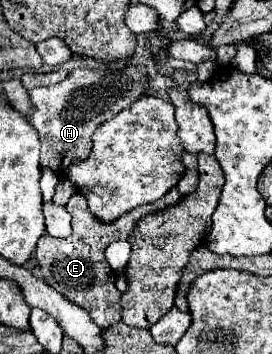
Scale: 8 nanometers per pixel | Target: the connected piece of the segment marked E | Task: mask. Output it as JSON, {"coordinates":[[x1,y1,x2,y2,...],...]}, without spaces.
{"coordinates":[[171,188,163,198,157,202,149,202,143,206,137,206,135,210,123,214,123,218,117,218,115,222,101,222,95,214,91,214,87,206,87,198,81,192,75,192,67,204,69,214,73,216,73,234,69,238,51,238,51,236,41,236,37,242,37,262,43,272,43,278,47,284,51,284,65,300,81,306,83,310,89,312,91,320,99,328,113,326,115,322,121,320,121,310,119,310,119,290,115,288,115,272,107,266,103,250,113,242,113,240,127,240,135,224,149,212,163,210,165,206,173,206,179,202,179,190]]}

